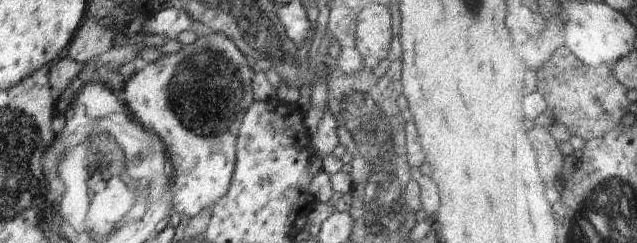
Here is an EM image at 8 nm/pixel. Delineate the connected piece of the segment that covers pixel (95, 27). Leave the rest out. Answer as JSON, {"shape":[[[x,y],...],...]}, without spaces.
{"shape":[[[89,18],[84,21],[82,27],[75,31],[76,35],[71,42],[71,45],[66,51],[66,55],[72,58],[75,62],[87,62],[89,59],[94,59],[100,54],[111,50],[115,44],[115,30],[113,27],[105,27],[98,22],[99,19]]]}

